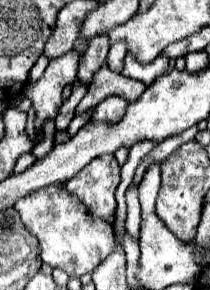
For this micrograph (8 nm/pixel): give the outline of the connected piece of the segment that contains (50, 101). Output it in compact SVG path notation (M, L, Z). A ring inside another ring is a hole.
M69 50L65 56L49 60L49 66L45 68L41 80L25 86L25 96L33 102L33 108L37 112L37 128L41 128L47 118L57 116L59 106L63 102L63 86L75 82L77 78L77 62L79 56Z

